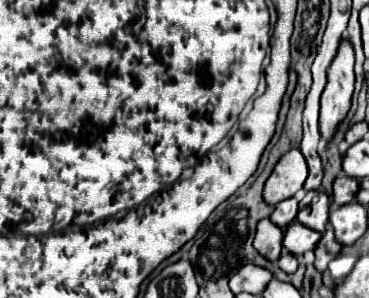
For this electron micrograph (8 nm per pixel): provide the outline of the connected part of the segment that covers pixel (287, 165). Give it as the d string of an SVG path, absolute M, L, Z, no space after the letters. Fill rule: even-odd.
M291 149L277 161L273 173L265 181L263 189L265 203L277 205L279 201L291 199L303 187L305 179L307 179L305 157L299 149Z

